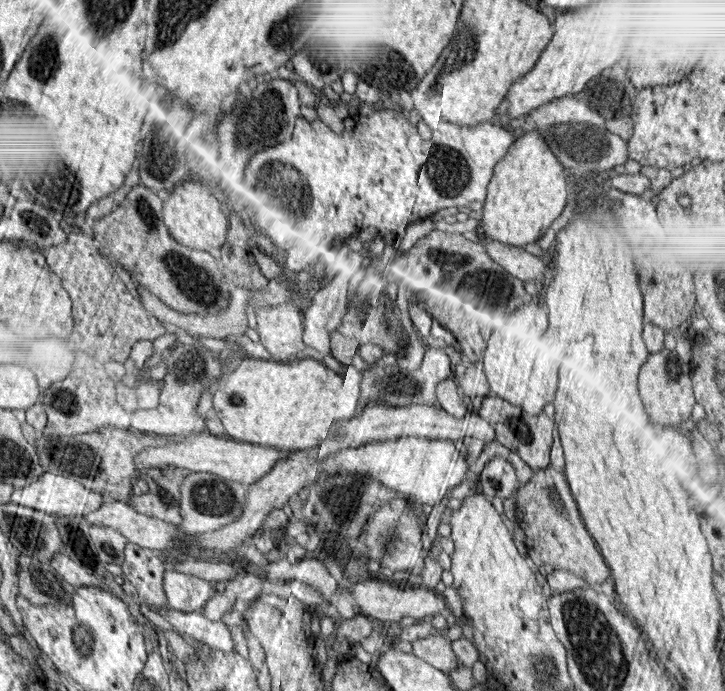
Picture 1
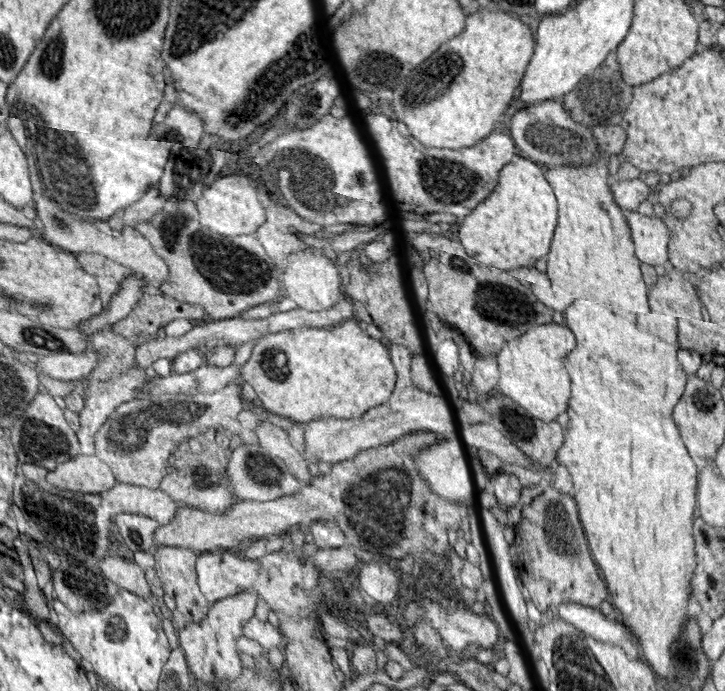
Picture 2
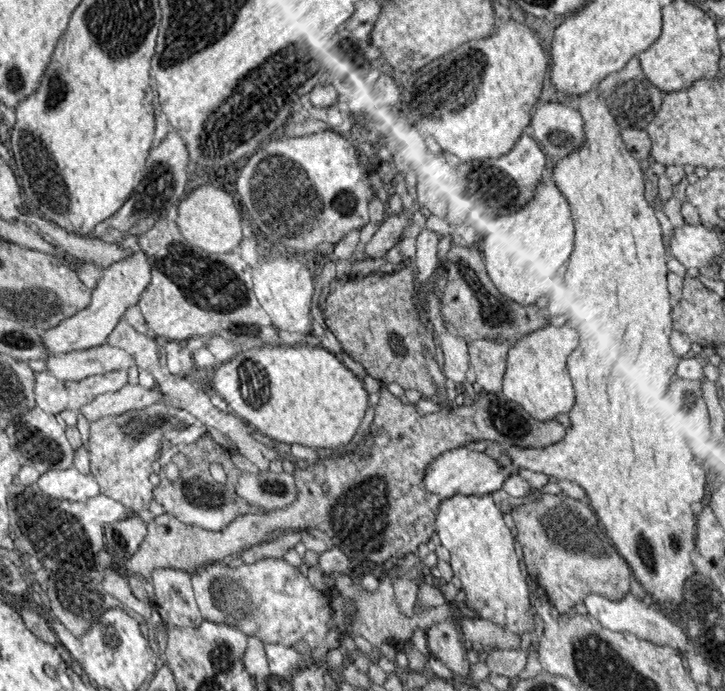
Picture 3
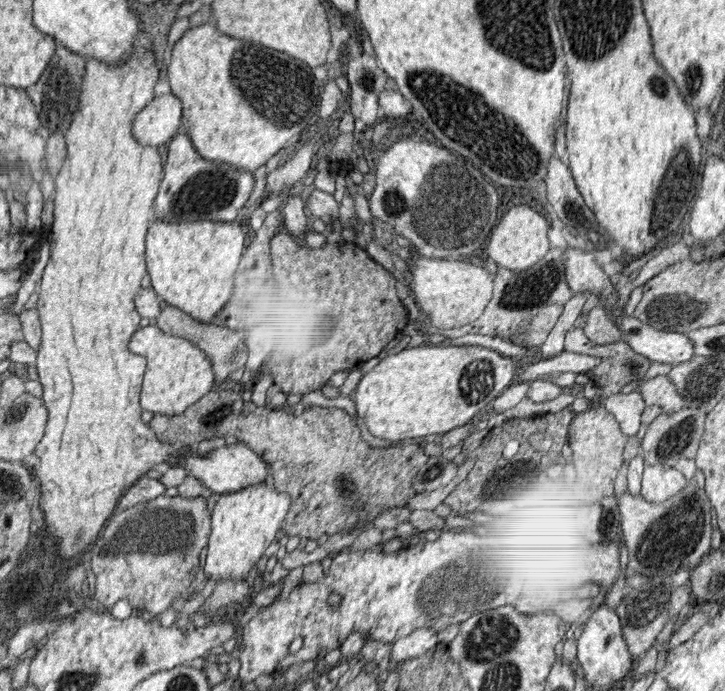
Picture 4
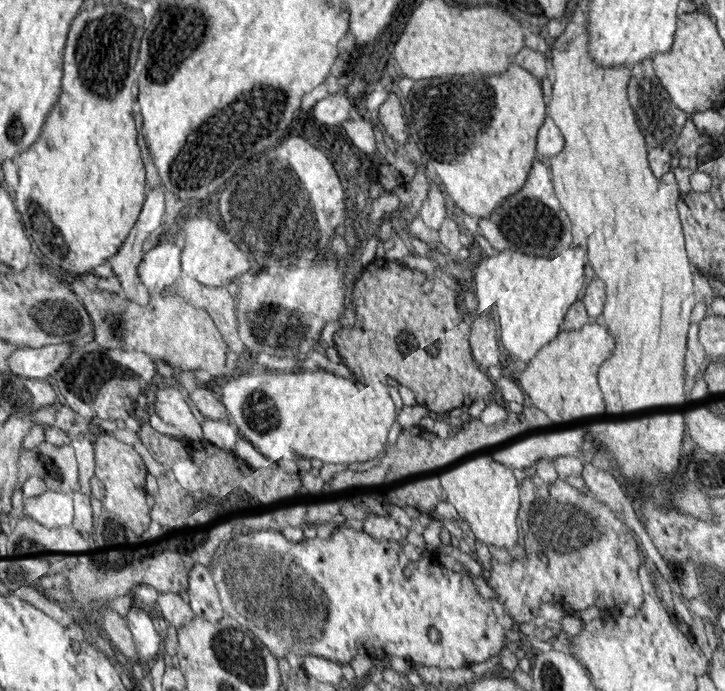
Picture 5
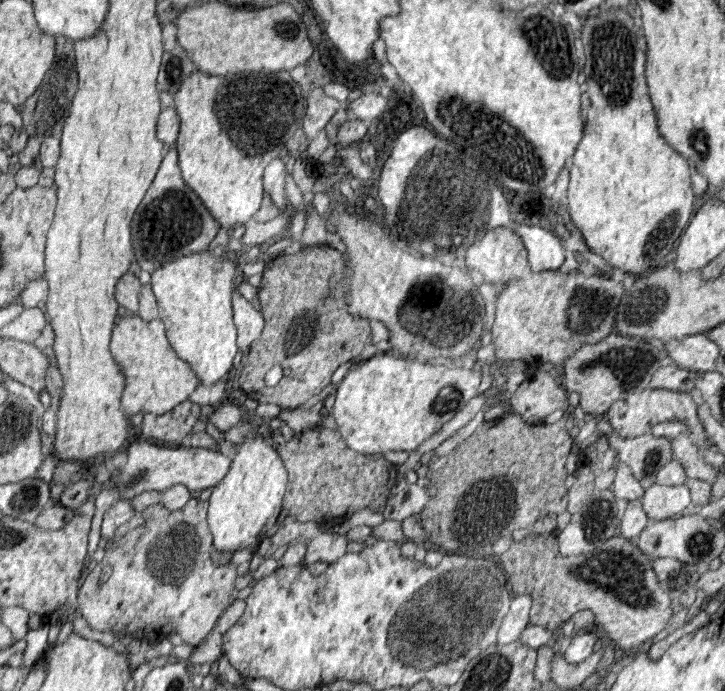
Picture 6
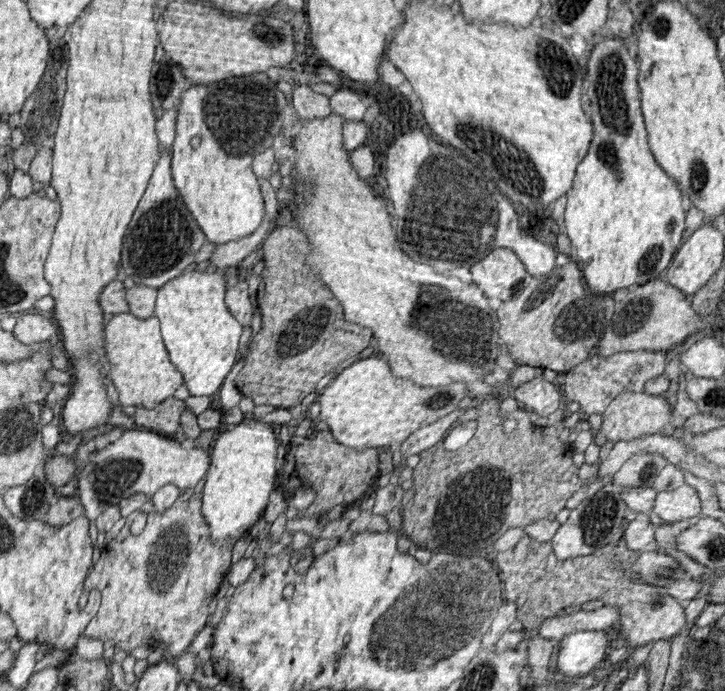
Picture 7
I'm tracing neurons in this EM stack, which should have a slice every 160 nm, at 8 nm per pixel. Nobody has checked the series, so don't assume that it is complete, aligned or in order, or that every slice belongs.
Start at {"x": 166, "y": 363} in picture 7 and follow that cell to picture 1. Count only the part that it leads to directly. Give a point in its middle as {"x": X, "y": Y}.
{"x": 520, "y": 365}

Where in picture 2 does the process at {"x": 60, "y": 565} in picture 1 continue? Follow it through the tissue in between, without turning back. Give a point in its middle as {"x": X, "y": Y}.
{"x": 128, "y": 576}

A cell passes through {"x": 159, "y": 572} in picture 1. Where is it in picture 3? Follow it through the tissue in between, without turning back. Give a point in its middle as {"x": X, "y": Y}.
{"x": 176, "y": 605}

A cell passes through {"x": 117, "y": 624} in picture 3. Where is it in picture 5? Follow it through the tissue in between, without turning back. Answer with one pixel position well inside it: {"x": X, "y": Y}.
{"x": 148, "y": 641}

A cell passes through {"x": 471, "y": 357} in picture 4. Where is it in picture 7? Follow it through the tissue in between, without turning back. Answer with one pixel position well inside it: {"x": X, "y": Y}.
{"x": 368, "y": 410}

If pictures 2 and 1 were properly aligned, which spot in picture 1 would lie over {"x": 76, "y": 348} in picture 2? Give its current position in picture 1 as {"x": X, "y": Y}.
{"x": 48, "y": 367}

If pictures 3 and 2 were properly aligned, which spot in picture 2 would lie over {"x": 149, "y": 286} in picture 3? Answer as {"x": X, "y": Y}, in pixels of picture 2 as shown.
{"x": 170, "y": 281}

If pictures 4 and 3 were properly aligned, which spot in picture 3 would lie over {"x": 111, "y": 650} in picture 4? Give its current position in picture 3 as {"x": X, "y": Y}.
{"x": 617, "y": 661}

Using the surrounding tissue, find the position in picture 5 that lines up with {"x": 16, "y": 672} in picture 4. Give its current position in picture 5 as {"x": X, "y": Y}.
{"x": 716, "y": 666}

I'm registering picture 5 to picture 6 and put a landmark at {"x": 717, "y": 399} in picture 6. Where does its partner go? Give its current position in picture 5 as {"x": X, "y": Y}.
{"x": 0, "y": 412}

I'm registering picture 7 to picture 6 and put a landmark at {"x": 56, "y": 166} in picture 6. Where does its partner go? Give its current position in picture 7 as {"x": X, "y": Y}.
{"x": 56, "y": 178}

